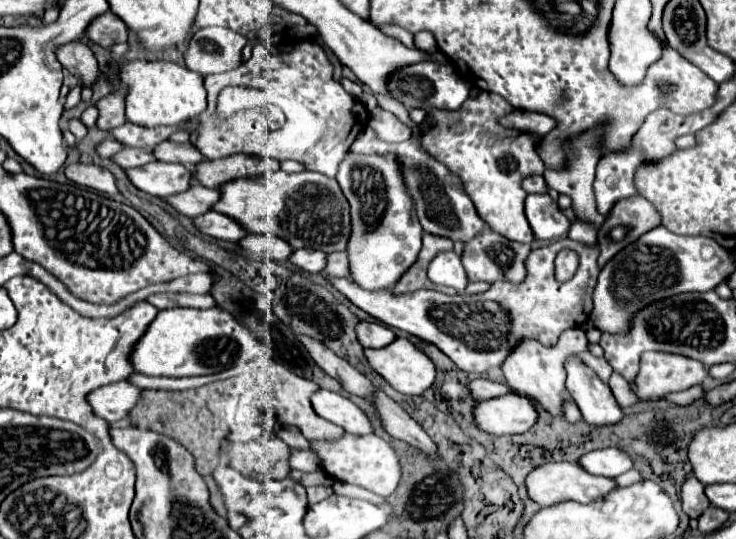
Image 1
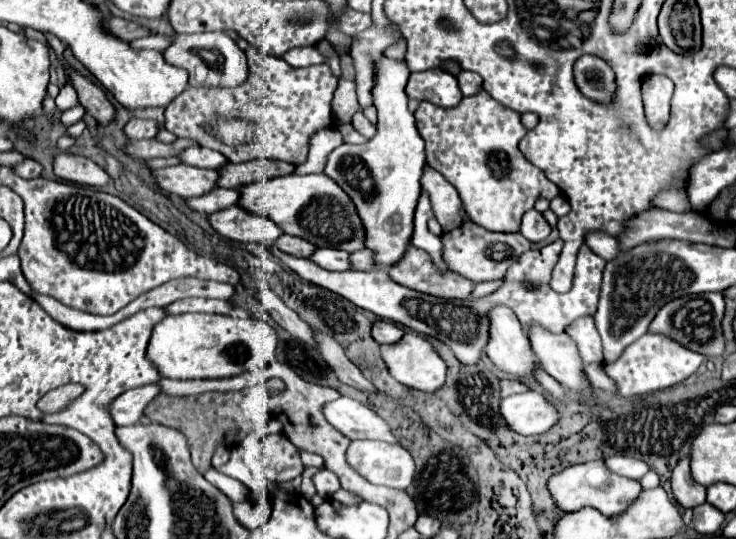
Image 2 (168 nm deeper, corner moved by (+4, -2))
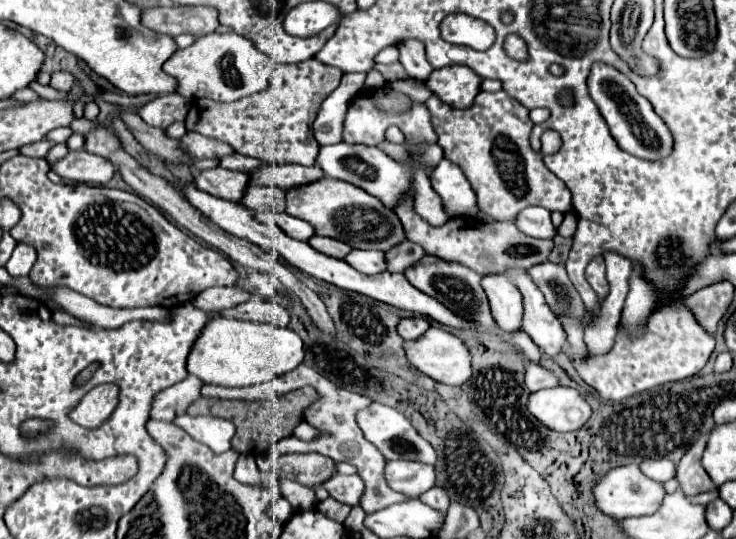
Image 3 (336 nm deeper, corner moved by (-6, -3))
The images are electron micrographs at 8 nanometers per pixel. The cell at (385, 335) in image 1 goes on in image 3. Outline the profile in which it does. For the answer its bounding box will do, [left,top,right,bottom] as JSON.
[398,317,430,339]

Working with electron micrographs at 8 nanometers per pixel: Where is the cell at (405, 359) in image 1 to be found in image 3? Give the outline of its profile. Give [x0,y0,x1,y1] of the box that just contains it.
[404,327,472,385]

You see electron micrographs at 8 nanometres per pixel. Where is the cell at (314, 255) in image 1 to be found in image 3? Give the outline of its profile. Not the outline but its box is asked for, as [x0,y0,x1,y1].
[344,251,386,273]

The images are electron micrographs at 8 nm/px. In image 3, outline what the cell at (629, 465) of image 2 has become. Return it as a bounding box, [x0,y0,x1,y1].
[640,457,676,481]

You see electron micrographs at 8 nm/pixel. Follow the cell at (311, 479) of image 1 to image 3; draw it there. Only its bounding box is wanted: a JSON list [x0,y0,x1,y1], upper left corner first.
[324,475,364,507]

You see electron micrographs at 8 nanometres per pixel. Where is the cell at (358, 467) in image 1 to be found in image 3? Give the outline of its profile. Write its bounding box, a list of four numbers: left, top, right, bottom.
[388,461,436,497]

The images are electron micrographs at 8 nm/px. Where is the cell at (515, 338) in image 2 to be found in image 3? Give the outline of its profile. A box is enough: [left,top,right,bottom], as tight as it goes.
[482,275,522,331]

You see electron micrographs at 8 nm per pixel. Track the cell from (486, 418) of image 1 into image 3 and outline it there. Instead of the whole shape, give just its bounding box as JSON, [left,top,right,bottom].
[528,385,592,433]

